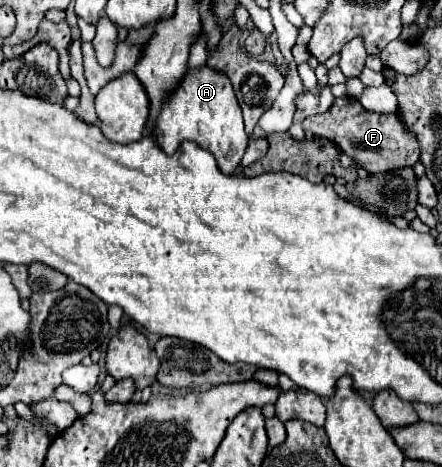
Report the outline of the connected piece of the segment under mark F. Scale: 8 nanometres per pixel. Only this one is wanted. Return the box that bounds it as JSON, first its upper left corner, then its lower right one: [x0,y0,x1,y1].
[304,96,420,174]

